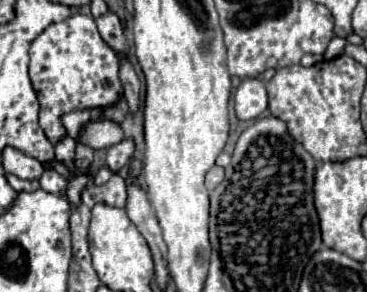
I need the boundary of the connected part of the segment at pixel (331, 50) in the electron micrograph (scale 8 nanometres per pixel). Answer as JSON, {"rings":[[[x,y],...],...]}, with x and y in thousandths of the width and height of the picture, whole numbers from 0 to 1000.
{"rings":[[[907,130],[907,137],[896,144],[891,171],[886,171],[886,199],[891,199],[891,205],[902,205],[902,199],[929,192],[929,185],[935,185],[940,151],[946,151],[946,137],[940,137],[940,130]]]}

